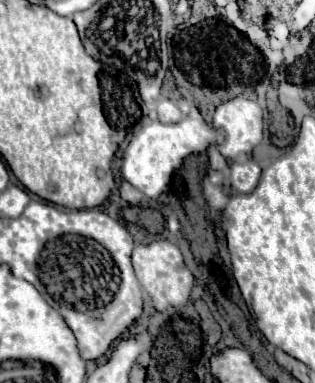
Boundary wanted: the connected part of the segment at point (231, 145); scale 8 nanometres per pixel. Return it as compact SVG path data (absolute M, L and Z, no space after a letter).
M232 98L216 108L212 126L222 128L226 134L224 144L218 146L220 154L234 160L250 154L262 142L262 108L254 100Z

